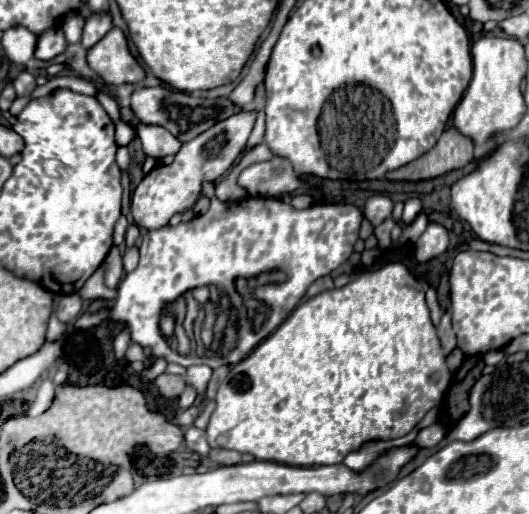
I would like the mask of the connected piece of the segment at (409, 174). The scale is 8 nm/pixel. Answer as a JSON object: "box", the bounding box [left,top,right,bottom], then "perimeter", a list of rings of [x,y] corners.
{"box":[387,126,475,182],"perimeter":[[[451,126],[443,132],[443,136],[437,140],[437,144],[427,154],[413,160],[411,164],[405,164],[403,168],[387,172],[387,178],[389,180],[411,180],[411,182],[429,180],[429,178],[443,176],[451,170],[461,170],[473,158],[475,158],[473,140],[461,134],[455,126]]]}

